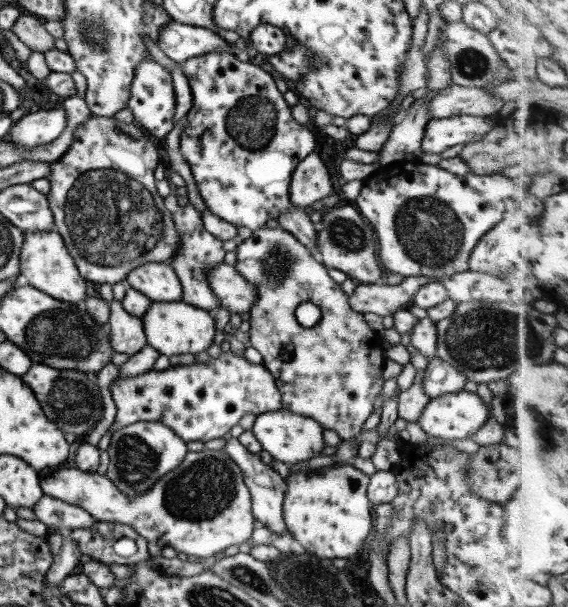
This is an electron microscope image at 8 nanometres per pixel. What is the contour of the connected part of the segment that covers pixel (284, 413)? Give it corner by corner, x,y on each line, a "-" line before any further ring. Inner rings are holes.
281,408
255,416
249,432
254,436
254,440
257,440
260,448
274,460
293,464
319,456
325,446
322,431
319,424
309,417
303,417

